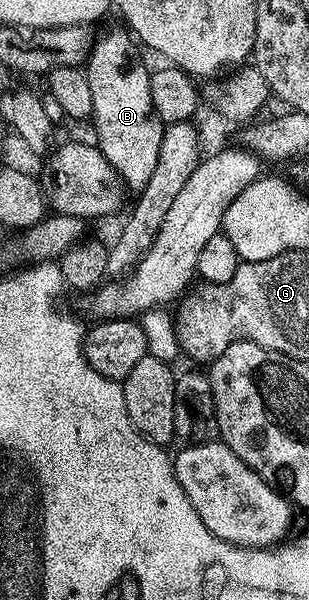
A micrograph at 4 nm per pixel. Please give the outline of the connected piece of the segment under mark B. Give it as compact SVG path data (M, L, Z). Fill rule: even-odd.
M128 31L105 32L92 41L89 59L84 65L87 82L91 82L93 123L97 126L96 147L130 189L147 186L155 162L159 162L159 144L163 142L163 127L151 102L150 69L141 61L142 49Z

